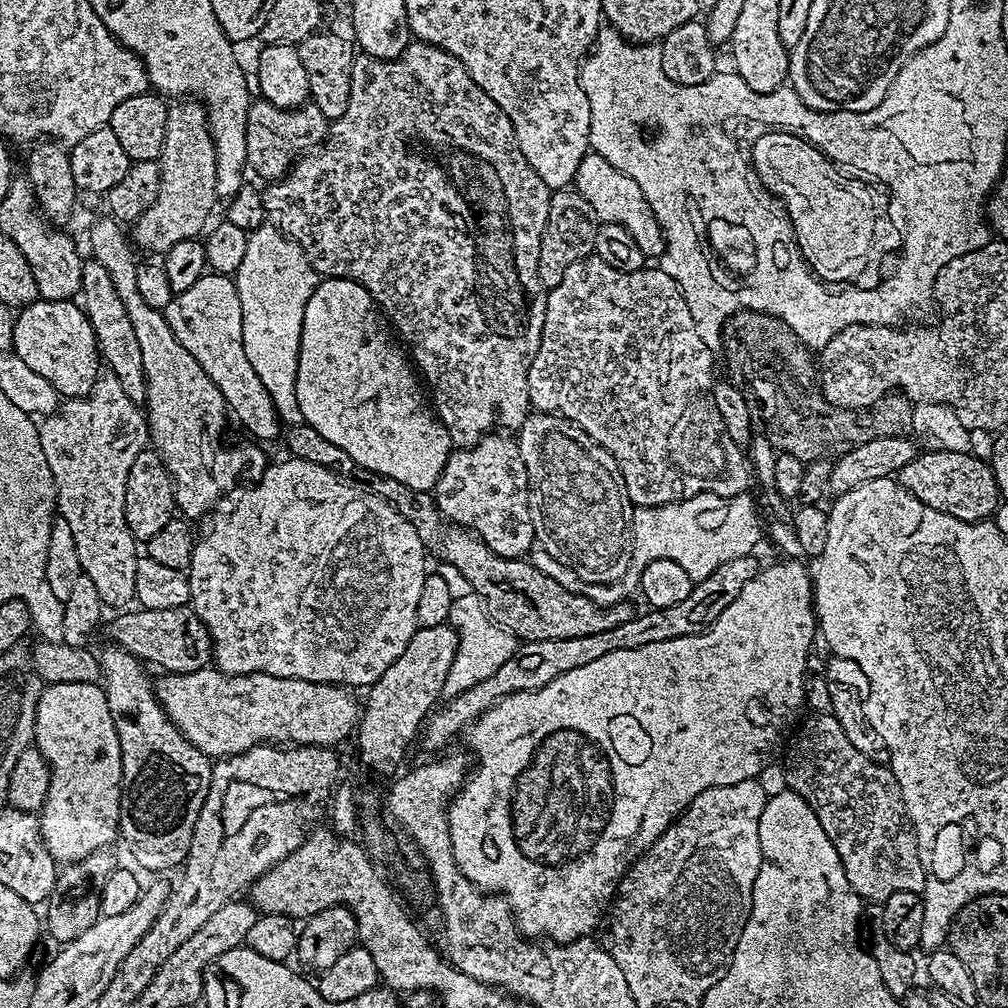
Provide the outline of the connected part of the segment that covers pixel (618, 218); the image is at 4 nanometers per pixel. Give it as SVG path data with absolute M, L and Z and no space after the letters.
M589 151L588 155L582 158L576 171L574 191L582 194L586 202L590 202L597 221L622 225L630 238L638 242L638 250L642 250L646 258L658 258L664 252L664 235L658 226L658 218L654 218L654 210L650 210L650 202L646 202L646 194L642 194L634 178L610 166L610 162L602 158L602 154Z

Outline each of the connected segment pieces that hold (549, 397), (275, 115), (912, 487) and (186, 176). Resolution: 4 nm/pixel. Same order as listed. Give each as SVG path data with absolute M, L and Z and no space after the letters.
M593 254L567 268L566 274L562 274L562 282L547 289L547 294L542 342L538 346L538 354L530 366L528 375L528 398L531 407L537 412L554 412L557 416L572 420L579 428L586 430L586 434L590 434L594 442L601 444L618 462L628 496L637 509L662 507L664 504L689 500L699 492L713 492L729 498L743 497L740 495L747 490L748 480L750 484L750 464L745 453L734 442L728 440L712 393L714 353L708 349L706 342L702 342L702 338L698 338L696 323L694 318L690 318L690 306L686 306L686 298L674 282L674 278L670 278L670 274L666 274L659 266L645 266L633 272L614 270L614 266L609 266L602 262L602 258Z
M263 98L257 101L249 103L246 118L247 167L251 171L253 168L264 182L275 182L288 175L301 154L324 143L330 121L311 102L298 108L279 108Z
M921 451L902 466L898 482L907 492L914 494L918 502L942 514L950 514L959 520L987 520L1001 503L1000 487L996 484L991 463L972 455L971 451Z
M180 98L169 107L166 142L162 146L158 163L160 189L156 200L134 221L131 229L133 232L130 232L131 243L141 253L167 254L171 248L178 246L178 242L197 239L209 227L208 219L212 216L212 207L218 204L216 147L208 129L208 114L200 101Z

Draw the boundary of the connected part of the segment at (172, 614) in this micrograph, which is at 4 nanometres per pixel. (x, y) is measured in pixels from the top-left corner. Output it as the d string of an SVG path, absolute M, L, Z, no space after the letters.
M191 607L174 610L150 610L140 608L124 610L112 620L112 640L115 647L136 656L145 665L153 664L164 674L193 672L209 667L214 660L214 645L206 626L200 621Z

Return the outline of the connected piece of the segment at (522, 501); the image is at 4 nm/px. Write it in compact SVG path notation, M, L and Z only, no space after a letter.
M489 434L469 448L456 448L434 489L436 508L446 521L468 529L496 555L506 559L527 557L536 544L534 522L530 518L528 475L520 445L511 435Z

